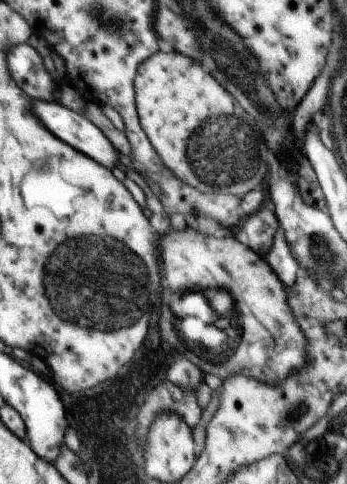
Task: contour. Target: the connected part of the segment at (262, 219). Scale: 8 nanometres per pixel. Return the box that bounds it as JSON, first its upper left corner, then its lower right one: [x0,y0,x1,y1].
[239,207,278,256]

